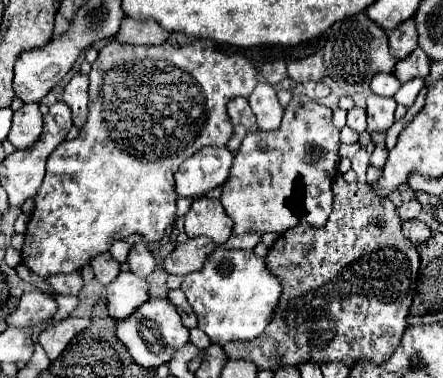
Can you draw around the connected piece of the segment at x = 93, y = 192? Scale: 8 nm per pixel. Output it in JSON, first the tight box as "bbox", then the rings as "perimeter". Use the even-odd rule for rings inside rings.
{"bbox":[21,39,259,277],"perimeter":[[[195,39],[193,43],[181,45],[181,47],[171,45],[171,43],[163,43],[157,47],[145,47],[145,45],[129,45],[129,43],[117,43],[117,41],[111,41],[109,45],[105,45],[99,51],[99,57],[95,59],[93,69],[89,73],[89,117],[79,133],[79,137],[75,137],[73,141],[63,141],[55,149],[55,153],[51,153],[51,157],[47,159],[47,173],[45,173],[43,185],[39,187],[39,191],[35,195],[35,207],[31,213],[31,221],[27,223],[25,245],[21,249],[23,263],[35,275],[51,277],[51,275],[73,273],[77,269],[83,269],[85,265],[89,265],[89,261],[93,257],[109,251],[113,241],[125,239],[133,233],[143,235],[147,241],[159,241],[165,235],[165,229],[175,223],[175,211],[177,211],[177,207],[175,207],[177,193],[175,193],[175,179],[173,179],[175,171],[179,169],[179,165],[185,159],[189,159],[201,147],[225,145],[231,139],[233,125],[227,115],[227,101],[235,99],[235,97],[249,97],[257,83],[259,83],[259,69],[255,65],[251,65],[247,58],[241,54],[225,54],[217,51],[215,43],[211,39]]]}

